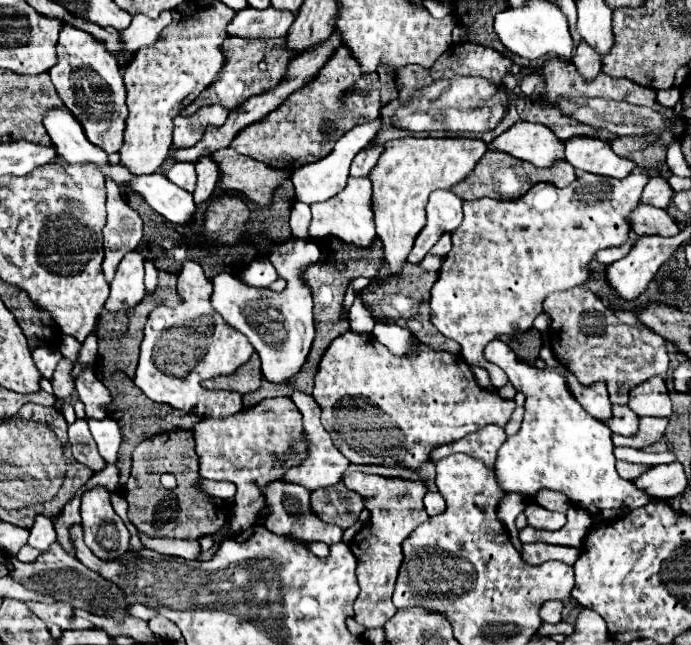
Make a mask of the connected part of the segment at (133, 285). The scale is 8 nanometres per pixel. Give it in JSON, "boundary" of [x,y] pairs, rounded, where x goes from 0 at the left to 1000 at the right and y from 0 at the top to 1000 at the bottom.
{"boundary":[[[194,388],[185,391],[159,440],[159,459],[153,465],[153,481],[171,484],[197,474],[211,459],[208,447],[208,397]]]}

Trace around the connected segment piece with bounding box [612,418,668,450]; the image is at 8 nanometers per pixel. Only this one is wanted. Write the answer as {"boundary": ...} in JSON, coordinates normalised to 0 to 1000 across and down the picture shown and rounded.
{"boundary":[[[926,648],[926,667],[918,676],[900,679],[900,676],[889,673],[886,685],[891,691],[909,691],[909,695],[929,698],[929,695],[952,685],[961,676],[964,660],[967,660],[967,648]]]}

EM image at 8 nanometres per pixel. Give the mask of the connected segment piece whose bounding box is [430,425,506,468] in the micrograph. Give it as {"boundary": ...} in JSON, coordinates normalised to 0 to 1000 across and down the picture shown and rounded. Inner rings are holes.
{"boundary":[[[706,659],[692,667],[692,670],[683,670],[680,676],[671,676],[669,682],[640,688],[640,691],[628,695],[625,704],[622,704],[622,716],[631,719],[643,707],[671,701],[671,704],[677,704],[683,710],[698,713],[706,726],[712,726],[715,713],[718,713],[718,701],[721,701],[721,695],[726,691],[729,682],[732,682],[732,673],[729,673],[726,662]]]}

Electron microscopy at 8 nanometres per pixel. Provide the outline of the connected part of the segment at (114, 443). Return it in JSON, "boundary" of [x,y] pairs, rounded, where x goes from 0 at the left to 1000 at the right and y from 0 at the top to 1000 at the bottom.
{"boundary":[[[151,648],[151,651],[127,651],[130,670],[142,688],[145,707],[156,716],[165,719],[171,707],[171,695],[177,688],[177,667],[168,648]]]}

